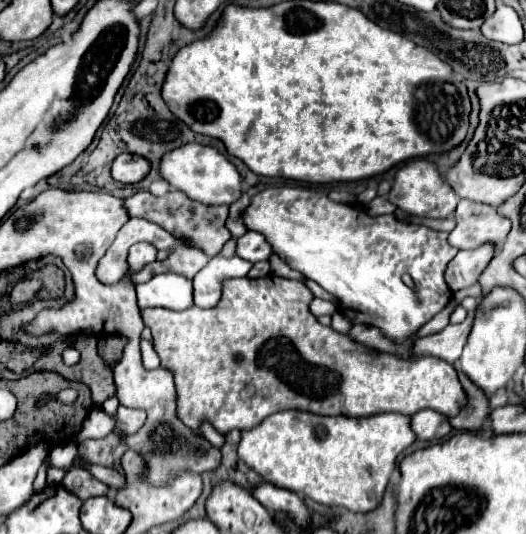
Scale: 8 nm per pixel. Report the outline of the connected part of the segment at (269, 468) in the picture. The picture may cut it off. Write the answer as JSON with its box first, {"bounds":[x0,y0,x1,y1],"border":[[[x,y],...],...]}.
{"bounds":[239,410,415,512],"border":[[[283,410],[265,418],[259,426],[241,434],[239,458],[257,470],[261,478],[279,488],[291,490],[303,498],[311,498],[325,506],[345,506],[351,512],[371,512],[379,506],[389,478],[397,466],[397,456],[415,442],[411,416],[405,414],[375,414],[367,418],[351,416],[315,416],[311,412]]]}

